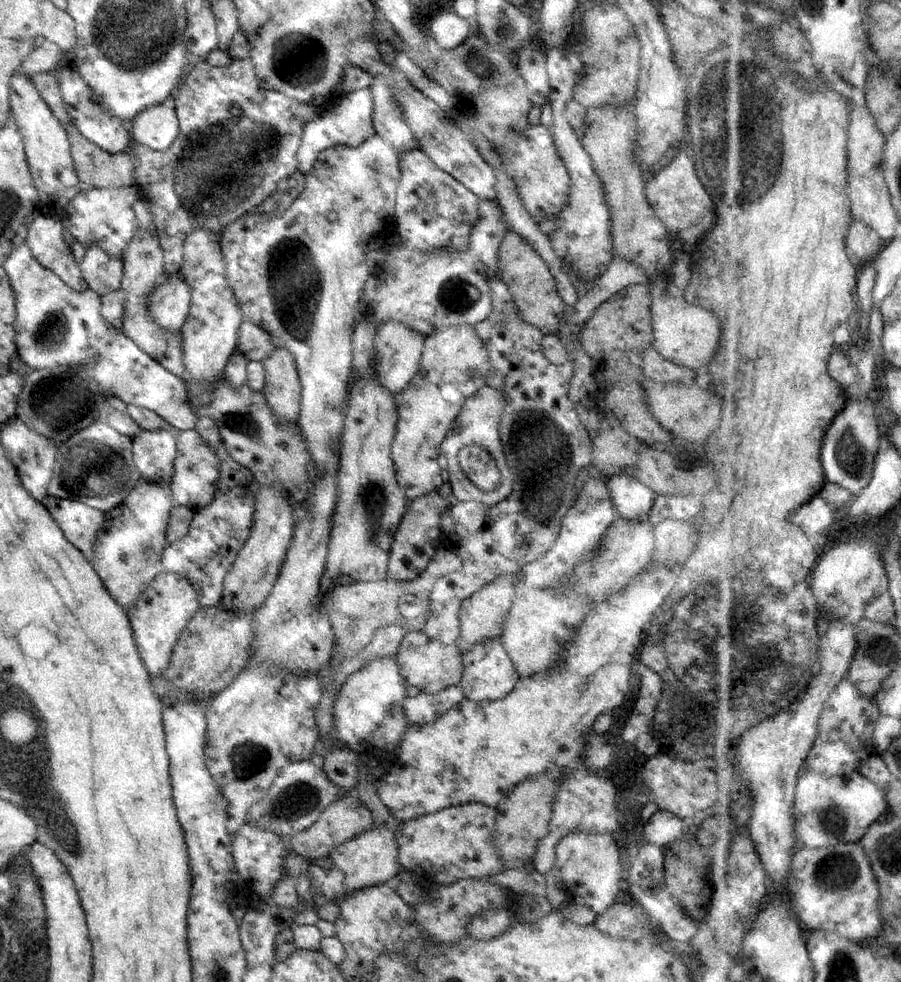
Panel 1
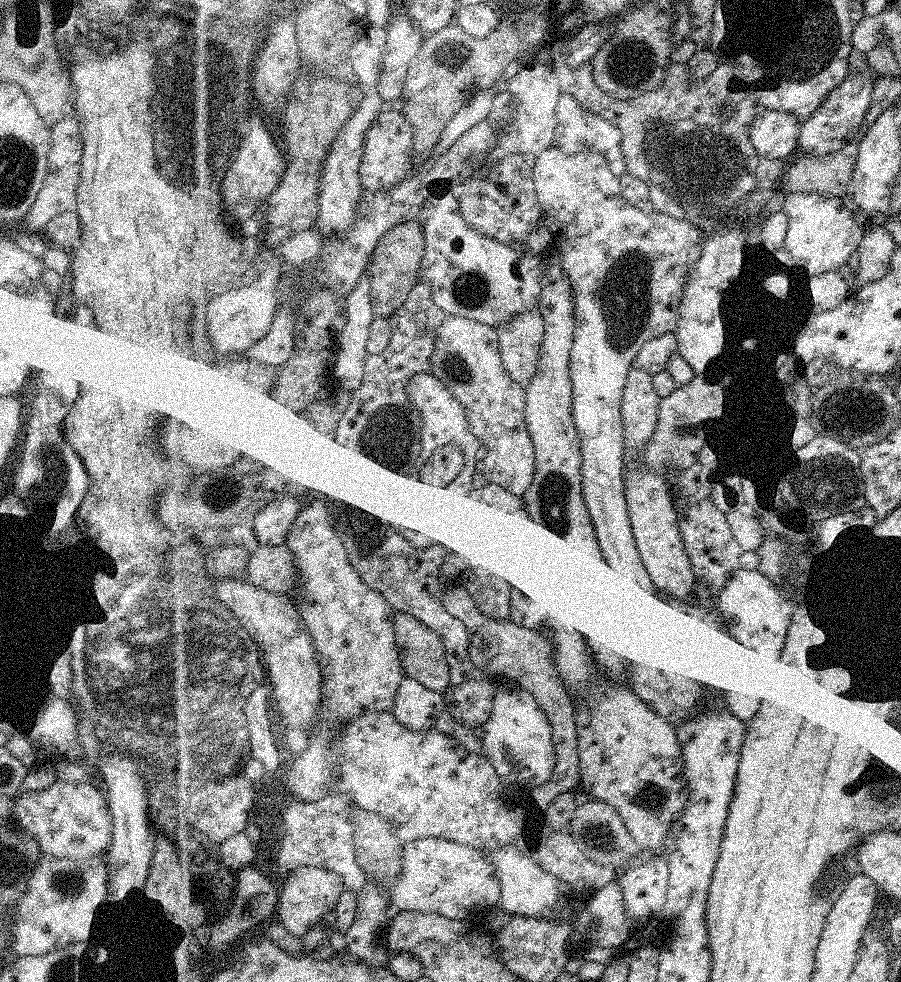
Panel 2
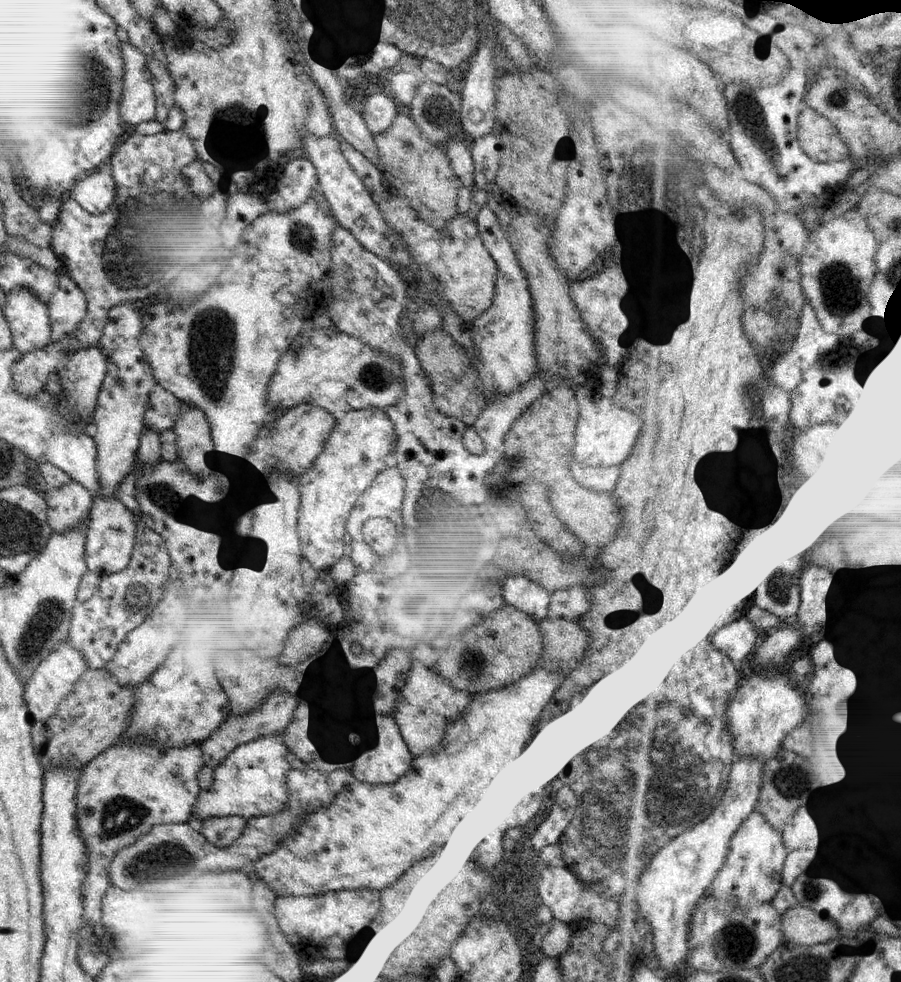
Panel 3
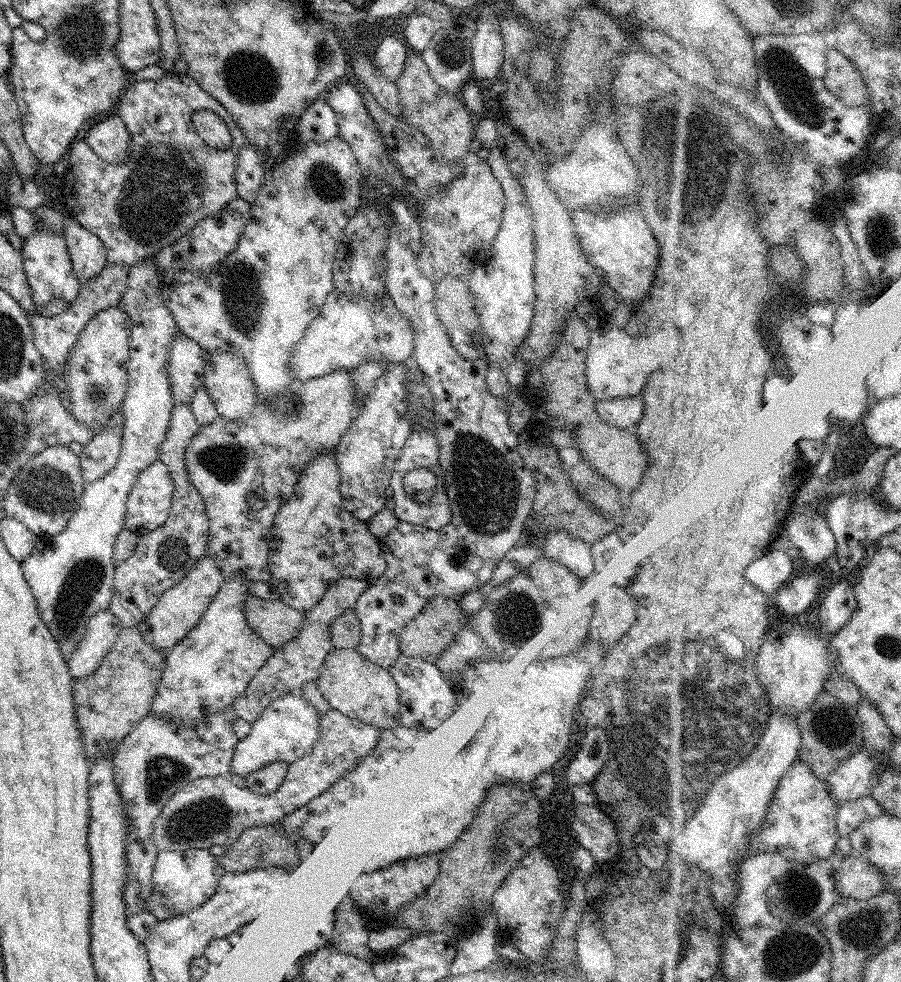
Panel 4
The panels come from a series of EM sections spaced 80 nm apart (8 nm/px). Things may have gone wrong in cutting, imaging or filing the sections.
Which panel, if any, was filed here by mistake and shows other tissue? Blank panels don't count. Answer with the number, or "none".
none

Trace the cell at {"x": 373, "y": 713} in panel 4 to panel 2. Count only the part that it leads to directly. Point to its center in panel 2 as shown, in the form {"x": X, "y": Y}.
{"x": 471, "y": 706}

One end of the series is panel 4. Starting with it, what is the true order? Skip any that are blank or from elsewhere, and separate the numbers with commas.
4, 3, 1, 2

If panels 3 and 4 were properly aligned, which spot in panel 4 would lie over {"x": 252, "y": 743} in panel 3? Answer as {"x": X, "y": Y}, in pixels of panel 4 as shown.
{"x": 289, "y": 691}

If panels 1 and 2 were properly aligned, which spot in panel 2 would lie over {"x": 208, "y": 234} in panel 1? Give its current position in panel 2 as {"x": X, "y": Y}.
{"x": 715, "y": 244}

